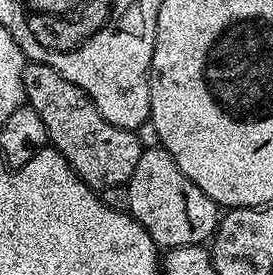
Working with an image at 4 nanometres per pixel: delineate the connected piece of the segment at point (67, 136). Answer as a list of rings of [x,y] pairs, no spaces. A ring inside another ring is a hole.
[[[28,62],[23,67],[23,95],[26,103],[37,110],[41,122],[45,122],[50,147],[67,159],[69,166],[90,188],[124,186],[131,179],[137,158],[141,158],[144,149],[134,131],[105,122],[97,106],[93,106],[91,99],[73,86],[73,82],[61,78],[61,74],[49,66]]]

